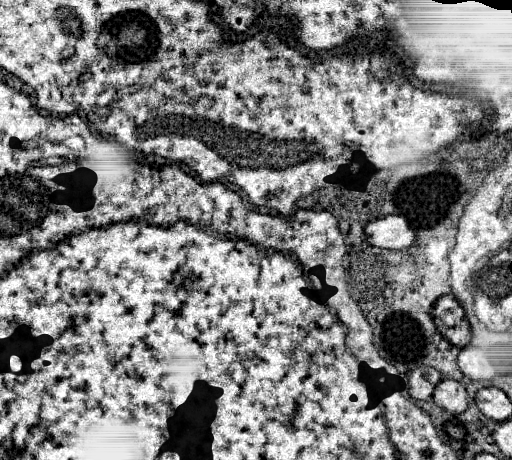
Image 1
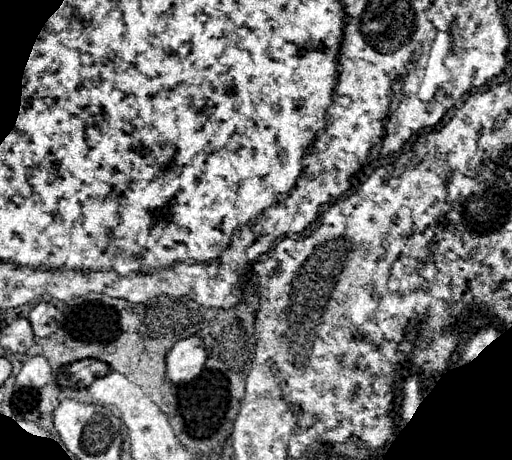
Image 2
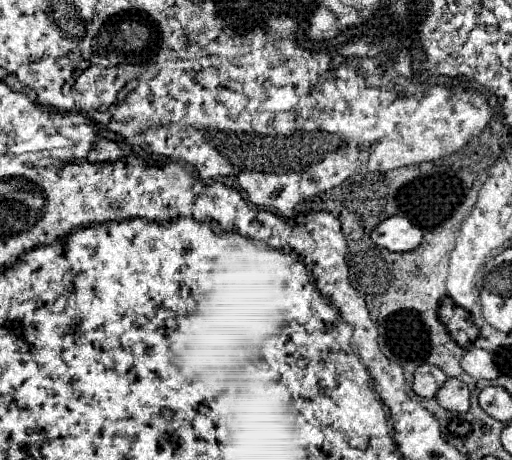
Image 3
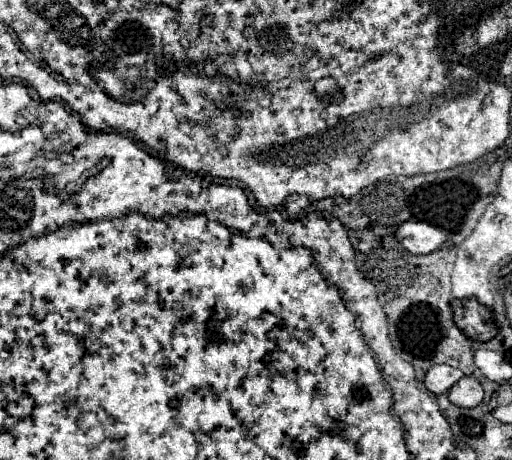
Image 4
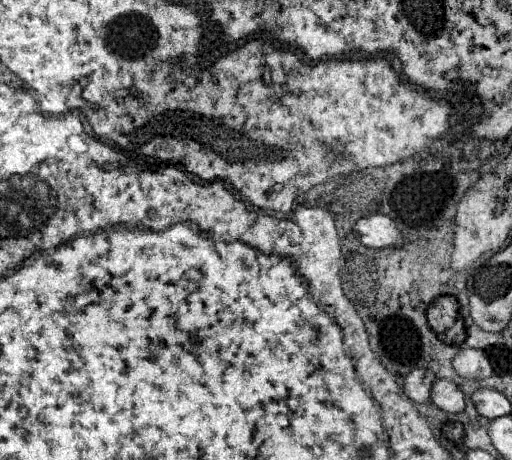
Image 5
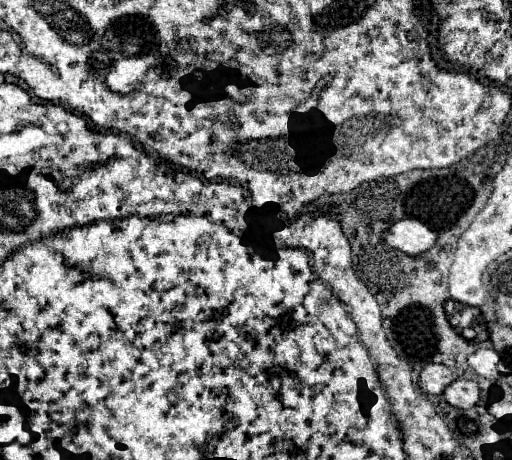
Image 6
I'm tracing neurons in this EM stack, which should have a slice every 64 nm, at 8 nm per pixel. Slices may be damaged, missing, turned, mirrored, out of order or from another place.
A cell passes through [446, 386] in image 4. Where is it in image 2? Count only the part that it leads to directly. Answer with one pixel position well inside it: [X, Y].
[44, 320]

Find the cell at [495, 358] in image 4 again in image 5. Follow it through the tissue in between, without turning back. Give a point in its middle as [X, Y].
[471, 364]

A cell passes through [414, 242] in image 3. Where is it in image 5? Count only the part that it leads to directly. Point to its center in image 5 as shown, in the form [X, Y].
[381, 231]

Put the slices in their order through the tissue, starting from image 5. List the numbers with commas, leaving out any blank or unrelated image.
5, 1, 3, 2, 6, 4

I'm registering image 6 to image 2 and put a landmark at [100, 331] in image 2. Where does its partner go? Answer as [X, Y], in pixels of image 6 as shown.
[416, 324]

